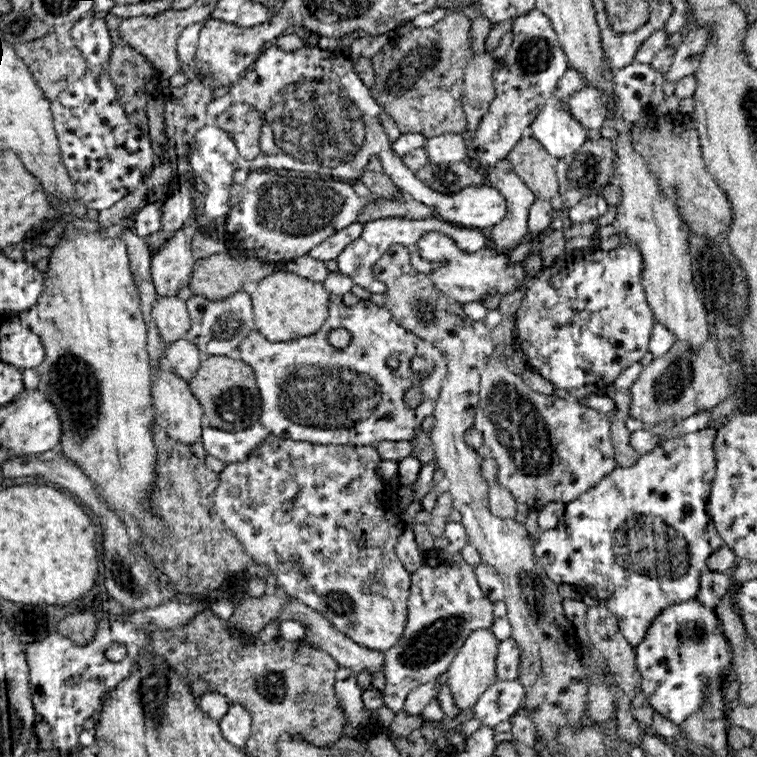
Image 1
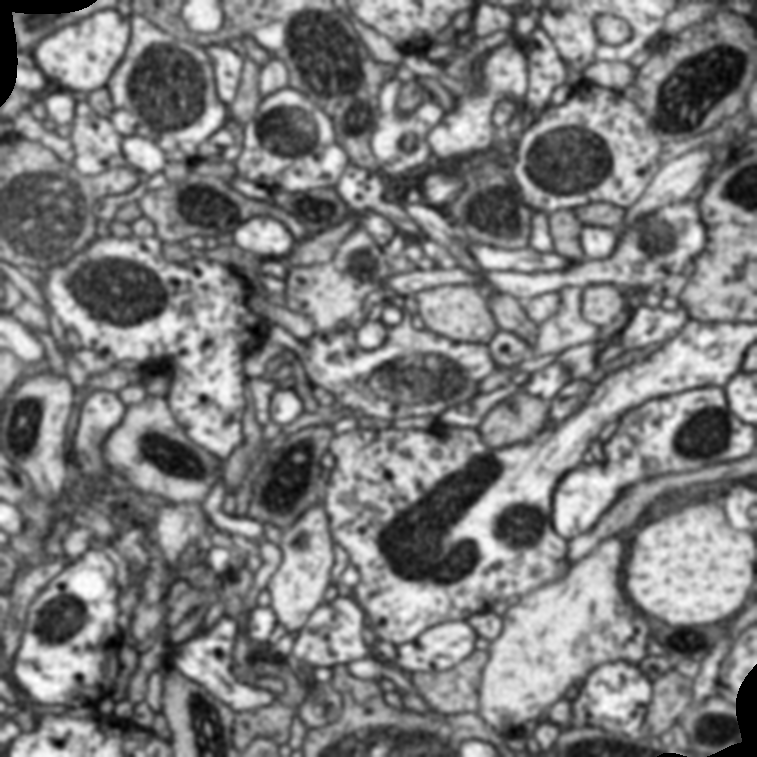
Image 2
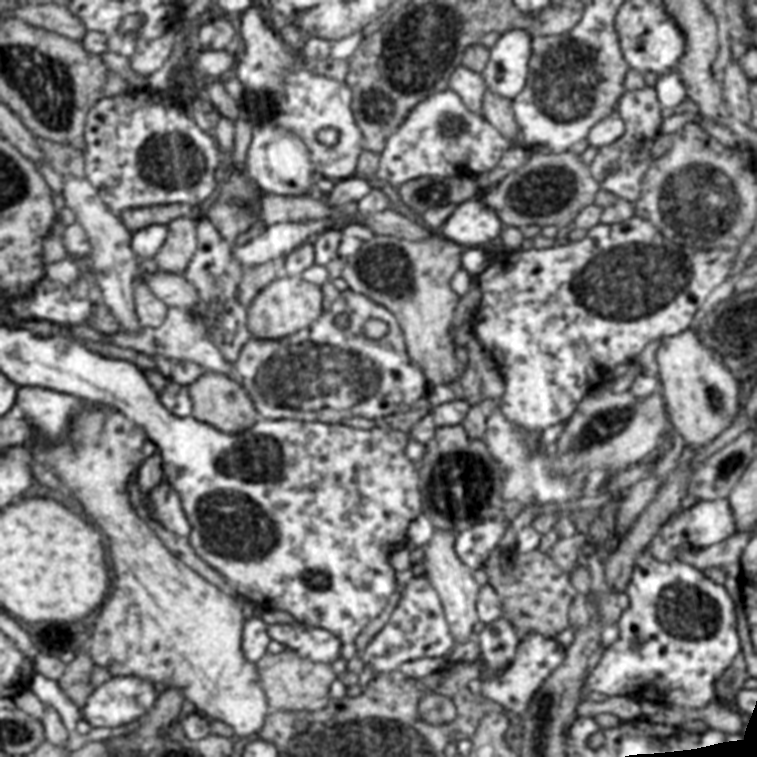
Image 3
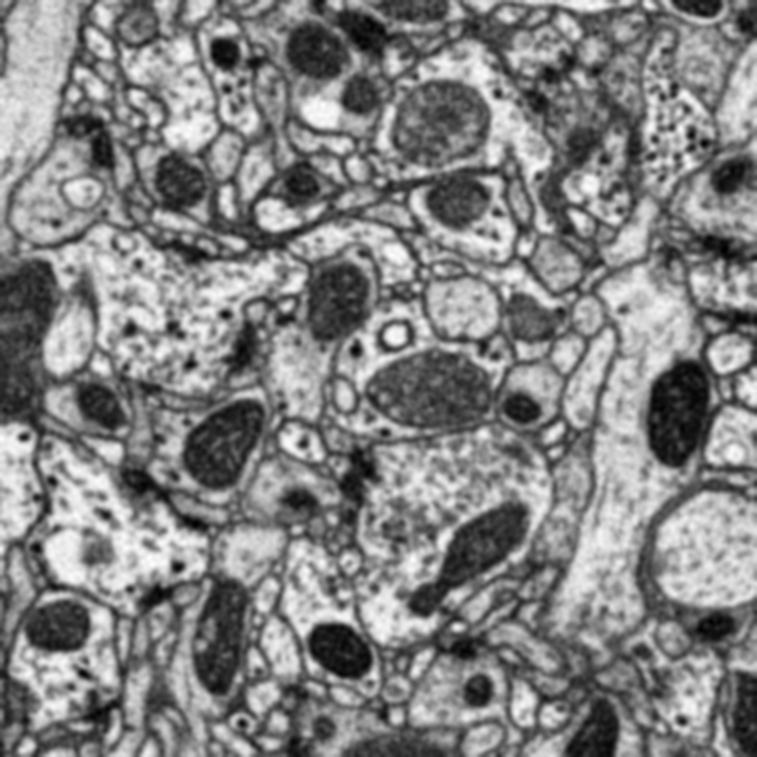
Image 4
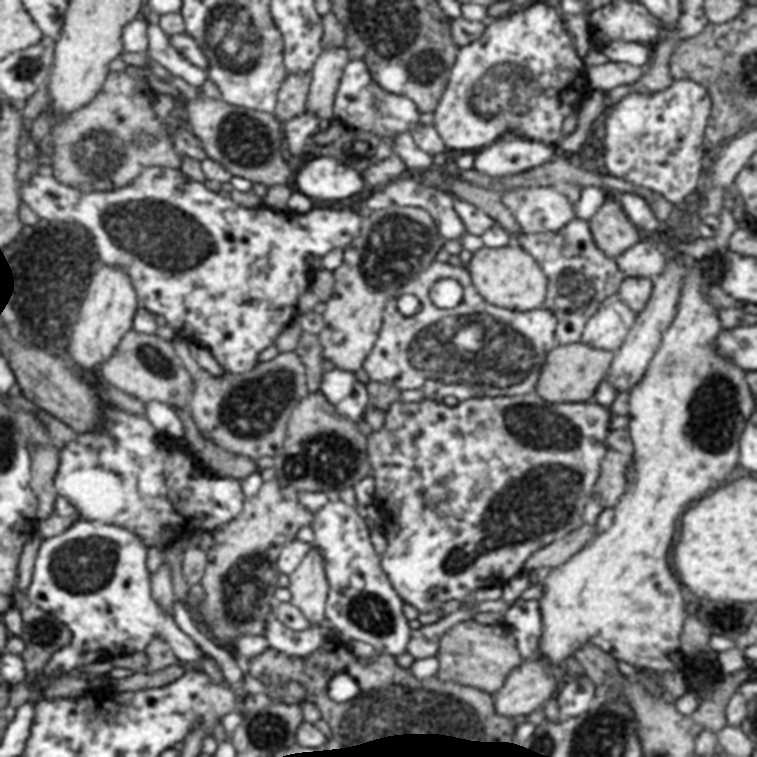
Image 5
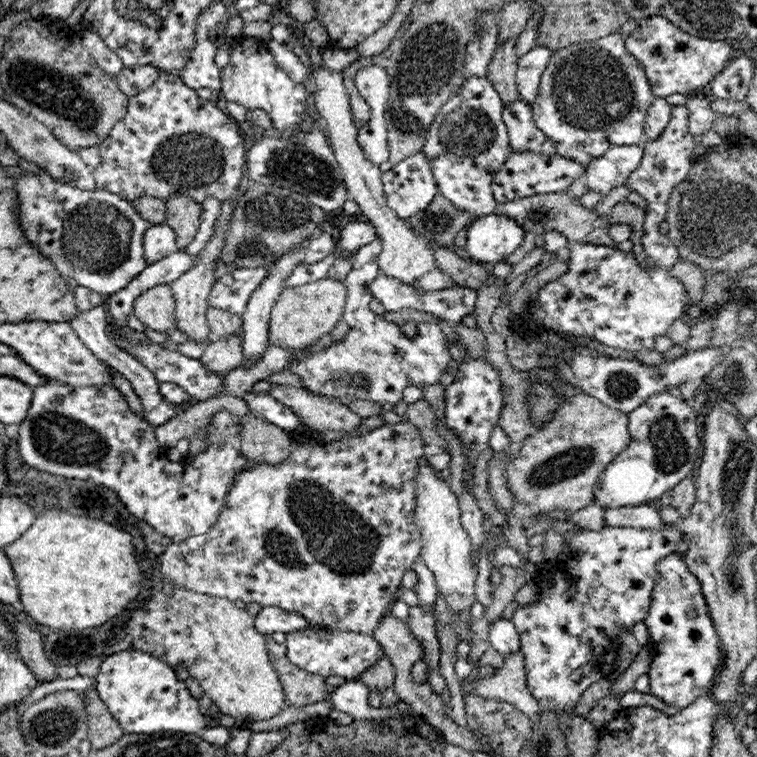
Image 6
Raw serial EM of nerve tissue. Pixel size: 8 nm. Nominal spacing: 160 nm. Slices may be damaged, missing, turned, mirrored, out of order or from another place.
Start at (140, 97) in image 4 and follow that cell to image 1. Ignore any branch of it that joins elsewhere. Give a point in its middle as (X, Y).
(589, 107)

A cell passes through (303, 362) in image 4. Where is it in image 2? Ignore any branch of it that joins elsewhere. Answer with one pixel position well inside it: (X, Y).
(332, 293)

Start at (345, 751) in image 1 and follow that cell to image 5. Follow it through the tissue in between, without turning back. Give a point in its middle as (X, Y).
(531, 685)

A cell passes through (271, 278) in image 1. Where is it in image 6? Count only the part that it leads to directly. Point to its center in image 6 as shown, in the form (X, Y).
(301, 316)

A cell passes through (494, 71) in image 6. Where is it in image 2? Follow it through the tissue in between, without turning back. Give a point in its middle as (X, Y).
(245, 107)

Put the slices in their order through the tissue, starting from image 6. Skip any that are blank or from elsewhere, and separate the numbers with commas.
6, 2, 3, 5, 4, 1

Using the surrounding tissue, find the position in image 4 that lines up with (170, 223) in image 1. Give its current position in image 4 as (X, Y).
(586, 223)

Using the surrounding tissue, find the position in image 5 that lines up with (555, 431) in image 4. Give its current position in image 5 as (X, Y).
(594, 407)

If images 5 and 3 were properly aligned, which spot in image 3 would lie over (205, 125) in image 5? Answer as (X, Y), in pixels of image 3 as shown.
(593, 169)

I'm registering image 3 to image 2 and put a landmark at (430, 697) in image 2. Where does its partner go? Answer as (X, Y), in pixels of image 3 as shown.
(319, 694)

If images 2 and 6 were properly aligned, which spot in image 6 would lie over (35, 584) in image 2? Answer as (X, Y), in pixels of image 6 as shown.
(721, 584)

